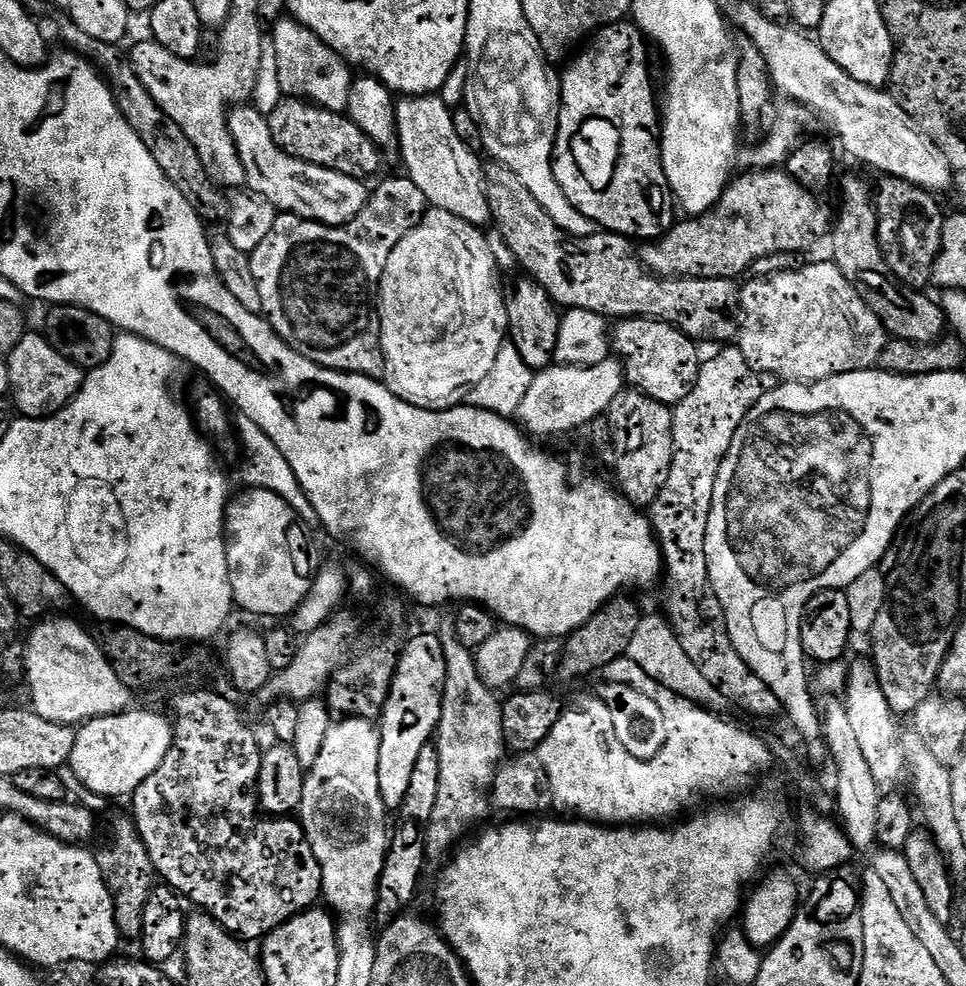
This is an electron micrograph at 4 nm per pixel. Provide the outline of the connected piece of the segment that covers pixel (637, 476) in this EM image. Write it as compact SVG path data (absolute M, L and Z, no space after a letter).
M639 390L620 392L606 413L613 430L613 444L617 450L615 483L619 491L637 505L655 504L656 497L666 486L674 450L672 413L673 409L669 405L658 402Z

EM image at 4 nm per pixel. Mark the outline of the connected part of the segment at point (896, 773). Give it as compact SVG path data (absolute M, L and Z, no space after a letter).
M867 659L864 660L849 667L846 695L842 701L846 709L846 718L850 718L862 754L870 765L870 774L874 774L874 782L881 793L892 794L899 789L896 787L904 779L907 781L910 776L910 767L907 764L906 754L903 753L901 721L896 713L890 710L886 694L882 694L880 677L877 676L875 667Z

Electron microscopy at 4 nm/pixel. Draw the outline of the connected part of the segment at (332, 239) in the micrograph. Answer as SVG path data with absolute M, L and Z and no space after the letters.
M399 174L393 180L384 180L377 188L371 189L367 202L363 210L346 224L319 224L316 220L304 220L301 216L291 214L277 215L274 222L274 230L266 234L266 238L254 250L251 255L251 269L254 272L254 279L258 284L258 291L262 296L263 315L266 317L273 330L280 335L284 341L294 350L301 352L306 358L310 358L315 364L320 364L323 368L333 368L335 372L356 372L360 376L369 376L372 380L383 381L388 371L388 363L382 350L380 341L380 309L378 307L378 293L380 291L380 279L386 270L386 262L390 262L390 254L394 254L394 246L402 242L402 238L424 217L430 205L428 199L414 186L414 182L409 180L407 175Z

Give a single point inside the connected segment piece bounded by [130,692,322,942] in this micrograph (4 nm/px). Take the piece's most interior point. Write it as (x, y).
(251, 883)

